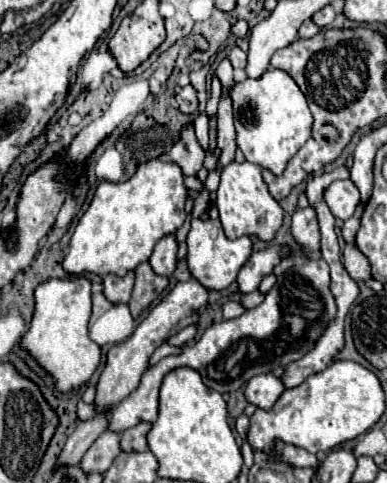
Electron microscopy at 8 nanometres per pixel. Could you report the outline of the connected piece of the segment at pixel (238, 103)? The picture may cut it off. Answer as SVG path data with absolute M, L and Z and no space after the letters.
M269 69L261 79L245 79L233 87L233 109L235 109L235 129L237 145L251 163L281 175L289 159L301 149L301 145L311 137L313 117L307 107L307 99L293 81L281 69Z

